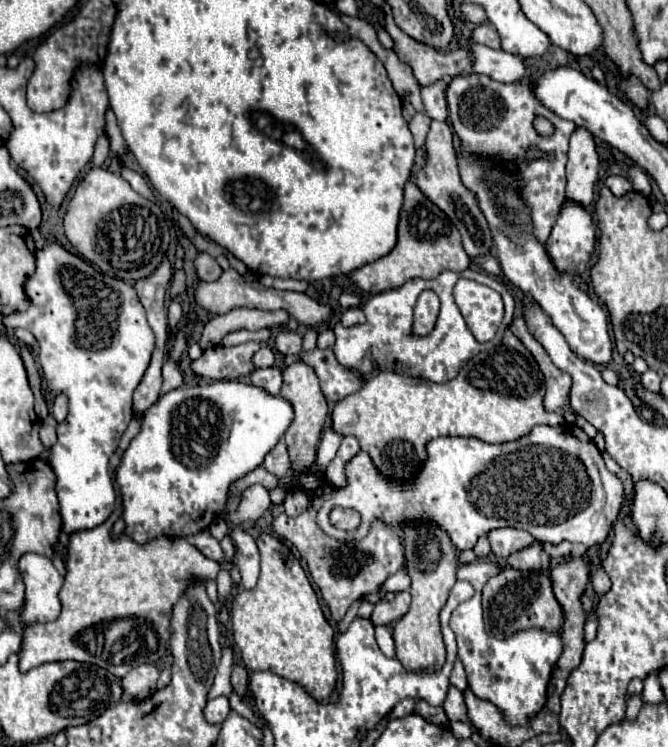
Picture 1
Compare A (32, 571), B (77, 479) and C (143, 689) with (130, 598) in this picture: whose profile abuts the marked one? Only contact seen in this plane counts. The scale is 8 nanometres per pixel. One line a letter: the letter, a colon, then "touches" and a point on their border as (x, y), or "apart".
A: touches (60, 612)
B: touches (103, 521)
C: touches (137, 665)

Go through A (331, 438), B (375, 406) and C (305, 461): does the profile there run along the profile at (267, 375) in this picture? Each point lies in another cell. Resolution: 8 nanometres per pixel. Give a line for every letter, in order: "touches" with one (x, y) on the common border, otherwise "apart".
A: apart
B: apart
C: touches (282, 381)

